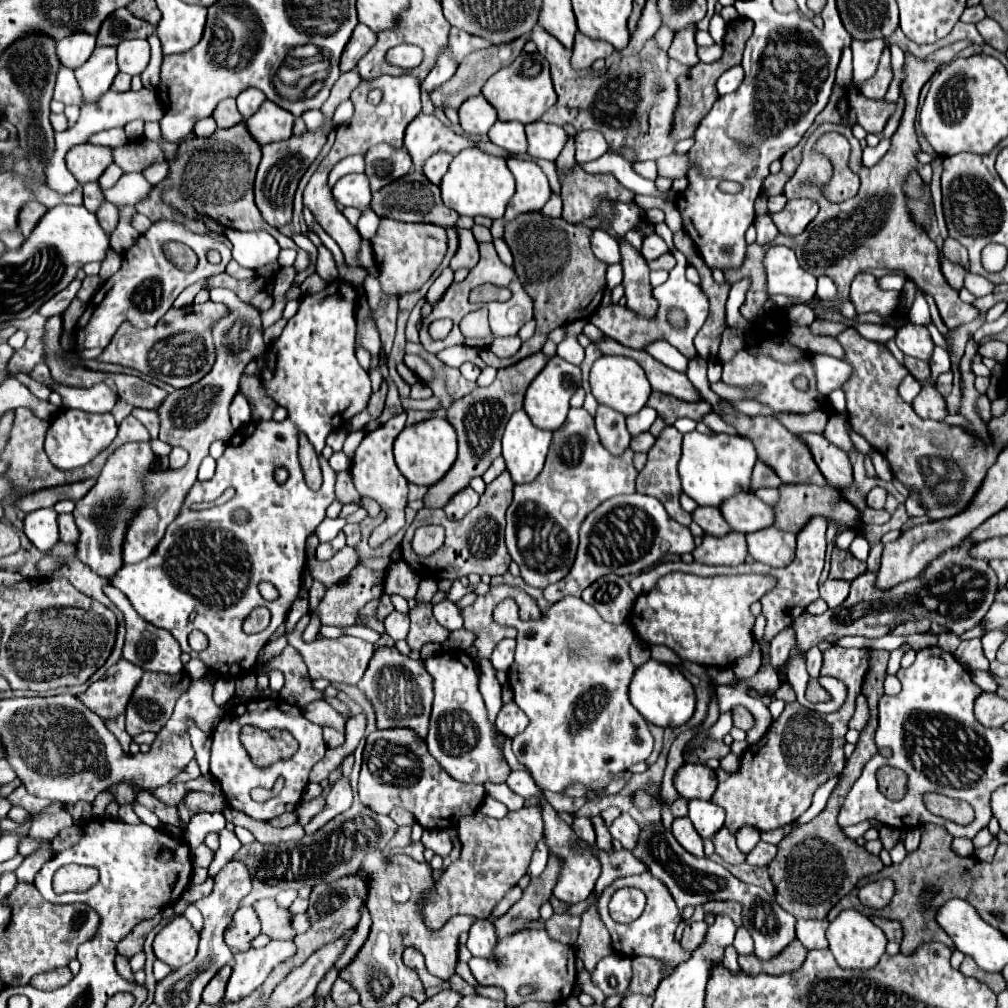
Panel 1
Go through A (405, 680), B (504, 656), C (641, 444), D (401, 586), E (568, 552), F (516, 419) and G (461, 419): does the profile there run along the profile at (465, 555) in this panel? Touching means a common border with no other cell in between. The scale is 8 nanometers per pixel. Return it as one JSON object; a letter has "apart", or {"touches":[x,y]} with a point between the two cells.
{"A":"apart","B":"apart","C":"apart","D":{"touches":[411,567]},"E":{"touches":[505,525]},"F":{"touches":[510,476]},"G":{"touches":[433,508]}}

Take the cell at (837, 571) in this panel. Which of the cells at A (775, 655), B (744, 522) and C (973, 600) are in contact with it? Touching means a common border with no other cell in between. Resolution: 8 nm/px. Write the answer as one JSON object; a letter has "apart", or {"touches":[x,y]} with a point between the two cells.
{"A":"apart","B":"apart","C":{"touches":[859,575]}}

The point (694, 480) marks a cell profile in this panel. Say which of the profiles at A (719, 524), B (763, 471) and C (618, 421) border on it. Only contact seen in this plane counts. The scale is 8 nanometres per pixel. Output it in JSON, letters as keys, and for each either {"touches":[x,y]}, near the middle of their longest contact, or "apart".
{"A":{"touches":[709,505]},"B":{"touches":[751,476]},"C":"apart"}

